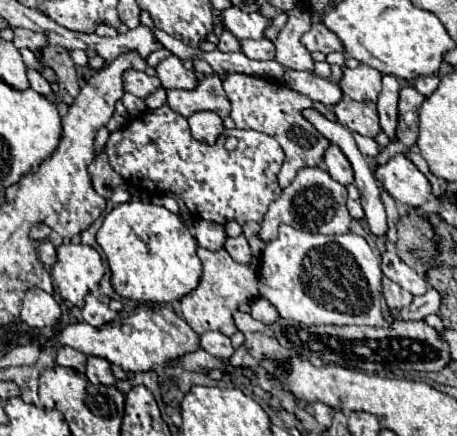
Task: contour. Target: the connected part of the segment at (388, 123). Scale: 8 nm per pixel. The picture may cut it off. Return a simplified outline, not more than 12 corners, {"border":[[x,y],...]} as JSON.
{"border":[[384,74],[376,108],[380,126],[394,140],[398,78]]}

